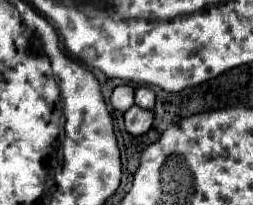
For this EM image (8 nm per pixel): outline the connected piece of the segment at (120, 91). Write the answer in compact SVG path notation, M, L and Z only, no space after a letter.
M120 85L112 93L112 107L118 111L128 111L134 105L134 87Z

